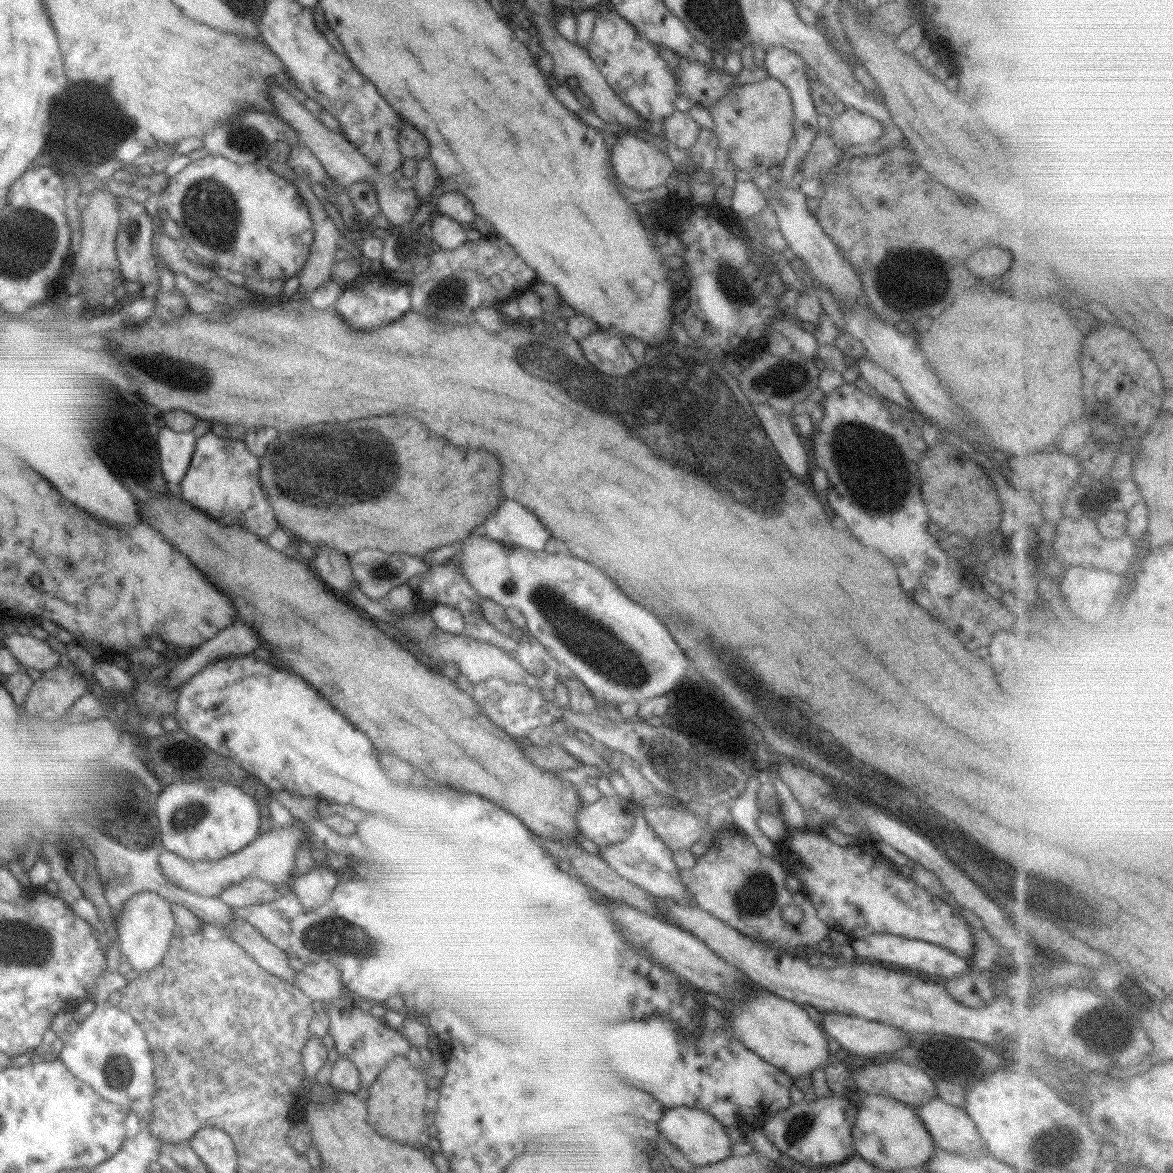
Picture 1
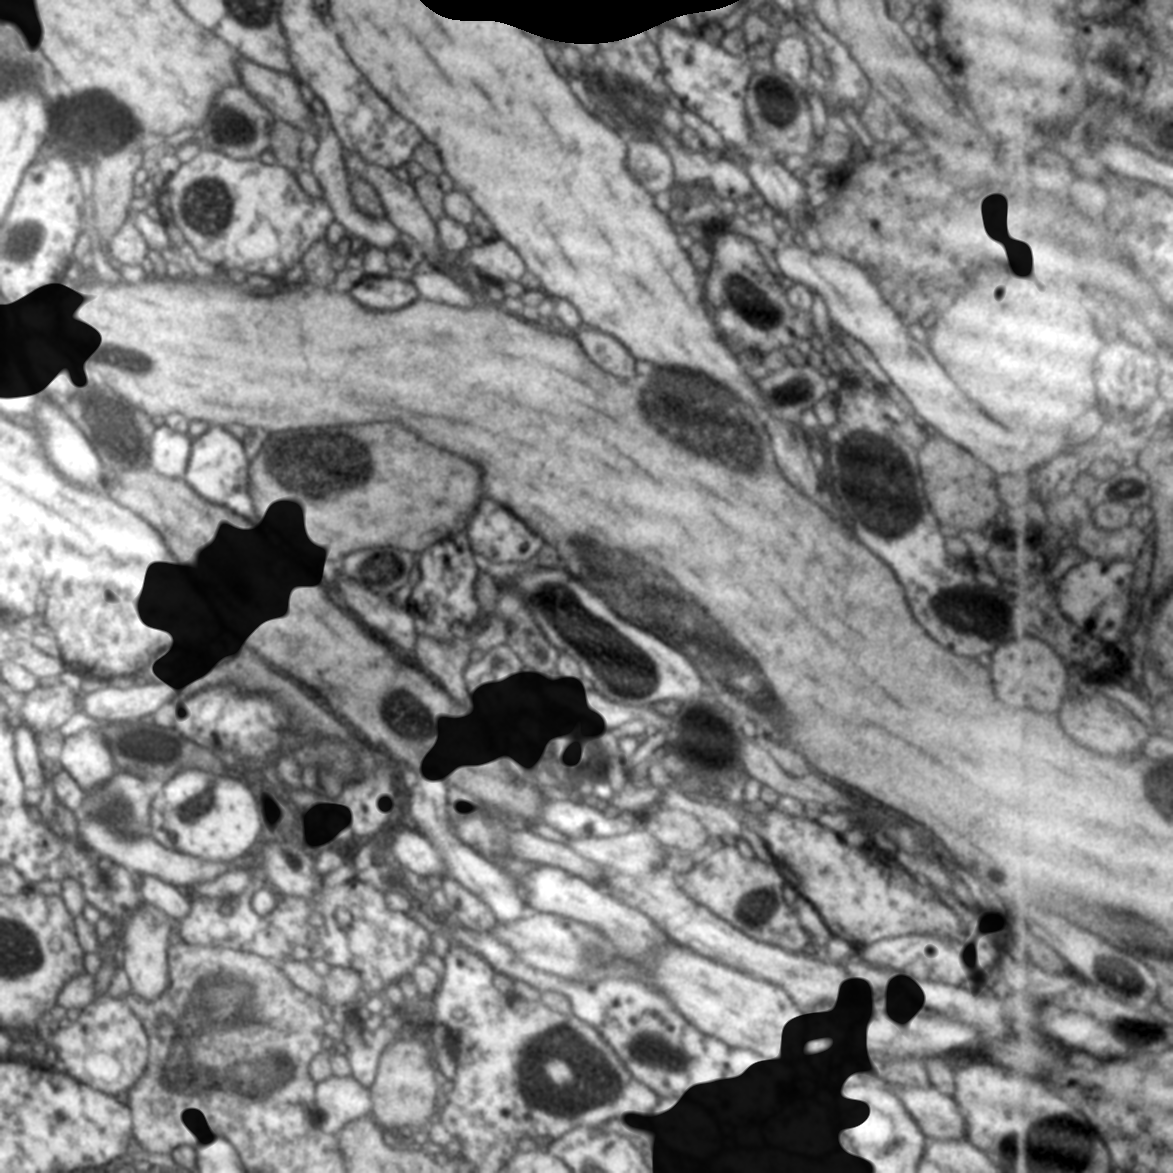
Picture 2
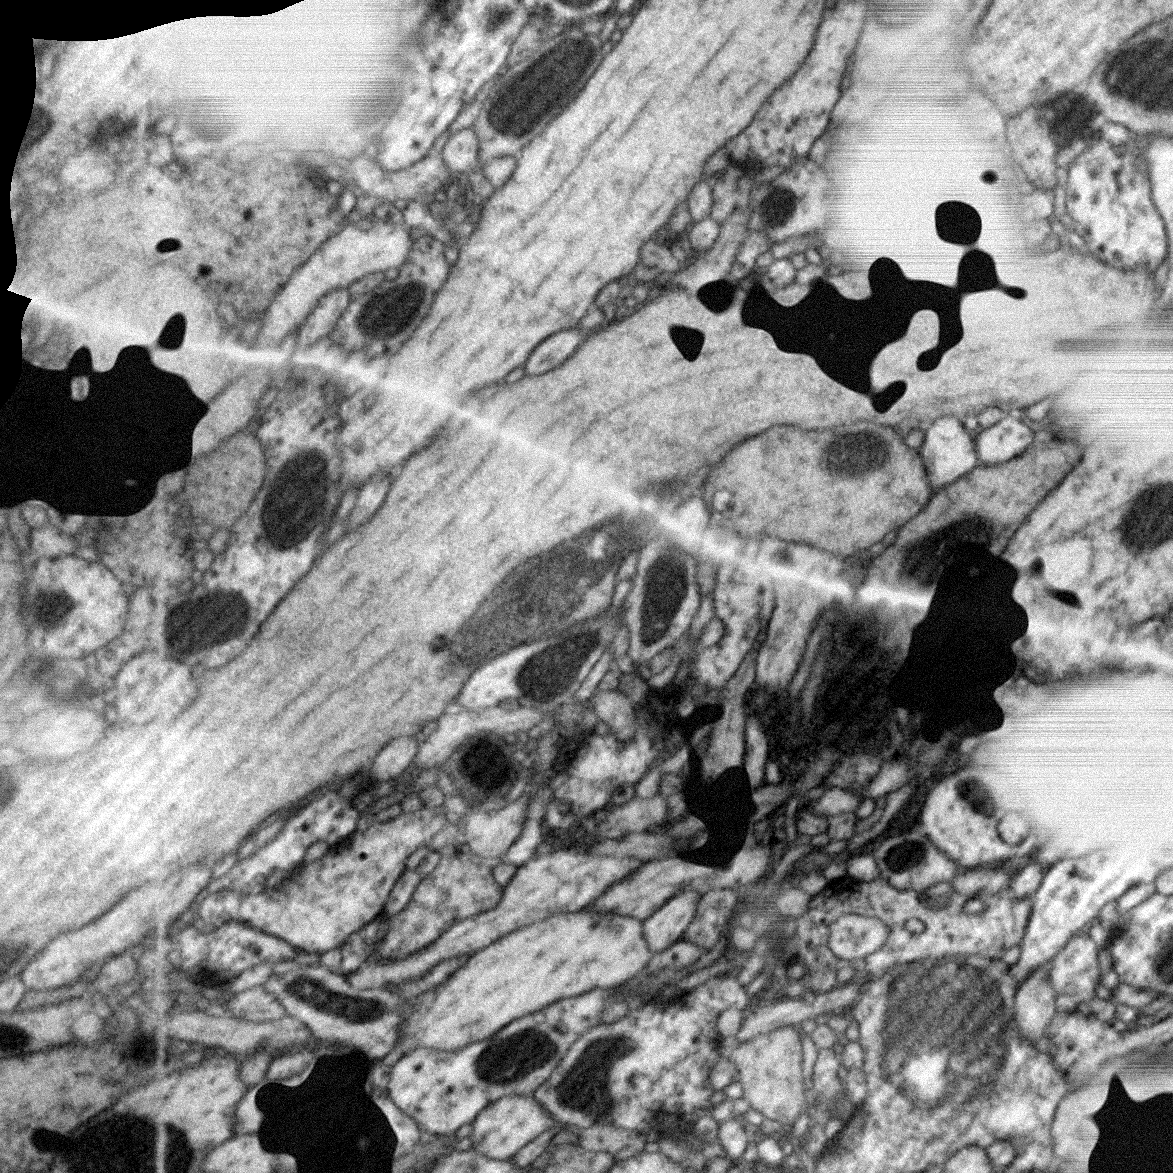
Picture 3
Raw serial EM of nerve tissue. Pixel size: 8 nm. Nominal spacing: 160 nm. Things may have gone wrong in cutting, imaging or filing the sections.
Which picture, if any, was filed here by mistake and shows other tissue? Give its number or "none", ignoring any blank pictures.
none

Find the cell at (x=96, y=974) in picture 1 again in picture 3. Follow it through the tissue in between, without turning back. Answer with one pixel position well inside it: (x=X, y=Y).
(x=1168, y=946)

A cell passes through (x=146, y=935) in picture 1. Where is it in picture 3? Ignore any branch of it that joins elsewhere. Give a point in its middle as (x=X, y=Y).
(x=1034, y=1004)

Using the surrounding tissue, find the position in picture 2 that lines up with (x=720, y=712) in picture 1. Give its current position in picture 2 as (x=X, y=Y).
(x=720, y=712)

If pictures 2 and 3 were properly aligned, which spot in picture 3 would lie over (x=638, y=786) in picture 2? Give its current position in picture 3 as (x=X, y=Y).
(x=543, y=789)

